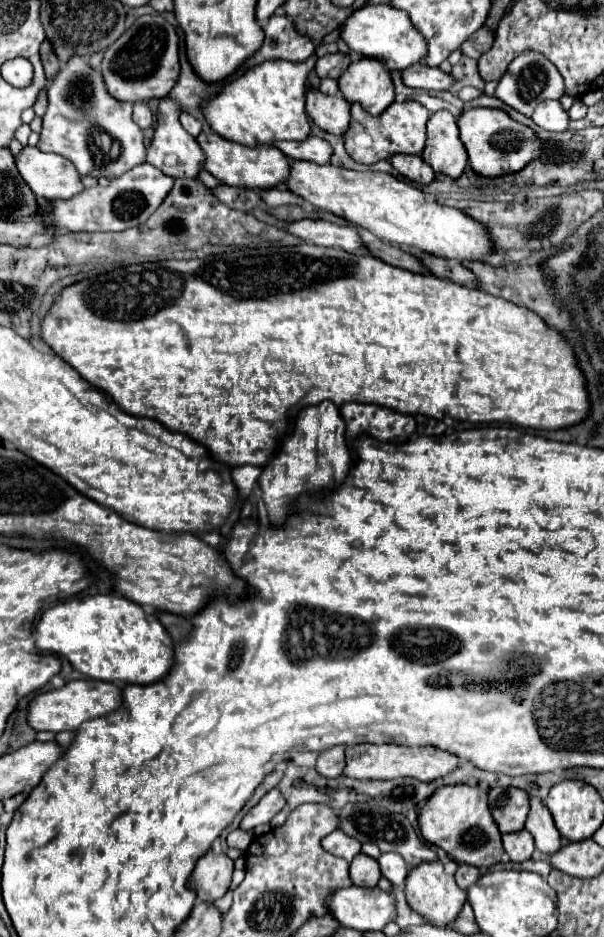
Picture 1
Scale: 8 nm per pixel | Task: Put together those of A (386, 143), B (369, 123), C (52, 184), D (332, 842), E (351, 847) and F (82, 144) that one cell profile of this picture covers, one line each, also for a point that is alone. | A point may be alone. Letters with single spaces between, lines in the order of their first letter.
A B
C
D E
F

